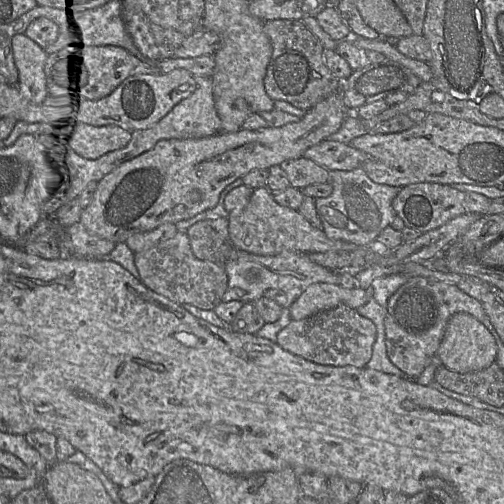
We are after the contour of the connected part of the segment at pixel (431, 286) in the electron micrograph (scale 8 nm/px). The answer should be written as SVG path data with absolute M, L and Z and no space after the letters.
M413 276L402 285L388 300L384 318L385 344L387 356L407 378L416 379L437 357L437 351L444 337L449 319L456 313L468 313L481 323L488 317L481 302L467 295L457 285L436 281L422 276Z

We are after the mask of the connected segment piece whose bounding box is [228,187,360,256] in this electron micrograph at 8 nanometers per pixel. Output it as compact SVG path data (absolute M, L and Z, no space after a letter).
M267 187L253 189L249 202L243 209L228 215L230 242L241 251L272 256L282 252L320 253L328 251L354 251L360 246L351 242L329 239L322 229L314 227L298 210L281 206Z

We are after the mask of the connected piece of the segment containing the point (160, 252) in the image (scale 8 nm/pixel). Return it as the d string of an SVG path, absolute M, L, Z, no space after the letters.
M183 232L135 253L134 263L139 280L145 287L178 304L187 303L203 310L213 310L227 289L225 266L198 259L192 252L187 234Z

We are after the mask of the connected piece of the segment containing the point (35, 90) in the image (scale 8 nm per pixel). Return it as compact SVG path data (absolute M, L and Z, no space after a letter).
M22 33L12 37L11 46L18 71L18 90L30 102L42 104L47 96L44 66L48 54Z

